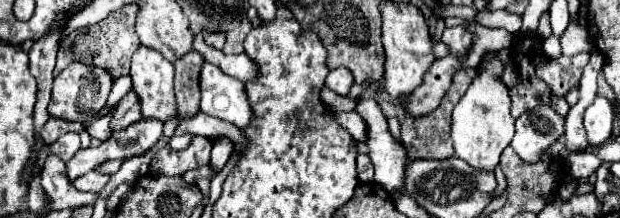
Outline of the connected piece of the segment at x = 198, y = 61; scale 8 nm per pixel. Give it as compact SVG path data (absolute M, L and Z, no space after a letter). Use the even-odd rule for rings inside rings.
M190 51L182 59L174 63L176 67L176 105L179 121L192 119L200 111L200 69L204 65L204 57L198 51Z

